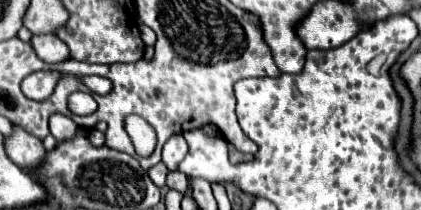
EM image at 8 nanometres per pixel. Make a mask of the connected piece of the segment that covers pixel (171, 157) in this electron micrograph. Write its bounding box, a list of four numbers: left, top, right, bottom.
[162,134,188,170]

